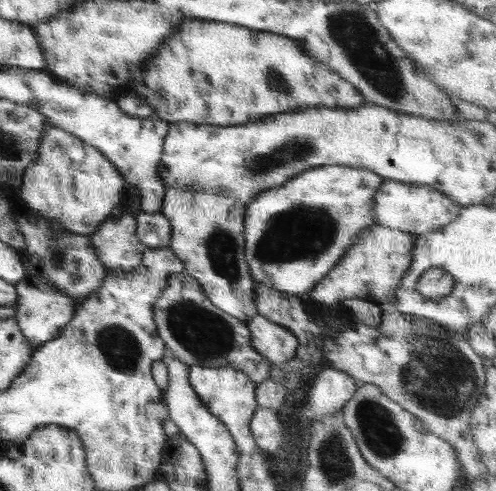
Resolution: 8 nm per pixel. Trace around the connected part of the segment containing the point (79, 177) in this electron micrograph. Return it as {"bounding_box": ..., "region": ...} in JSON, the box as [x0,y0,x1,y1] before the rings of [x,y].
{"bounding_box":[20,124,126,235],"region":[[[48,124],[34,164],[25,170],[20,198],[30,211],[48,222],[61,224],[72,233],[91,235],[111,217],[125,189],[126,182],[119,170],[96,147]]]}

